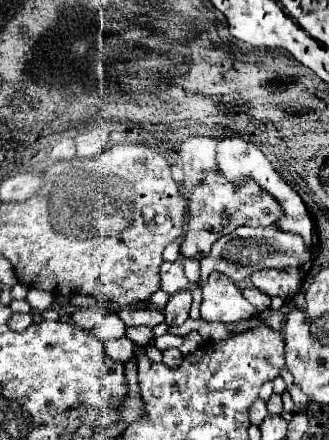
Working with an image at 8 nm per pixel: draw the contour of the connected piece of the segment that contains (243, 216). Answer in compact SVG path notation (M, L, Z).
M208 171L202 177L202 183L194 189L180 187L180 195L184 195L188 205L188 229L184 233L184 241L180 243L180 255L192 259L204 259L220 237L232 233L242 225L270 227L278 223L278 219L282 217L280 203L258 183L250 179L244 179L240 183L230 183L218 171Z

